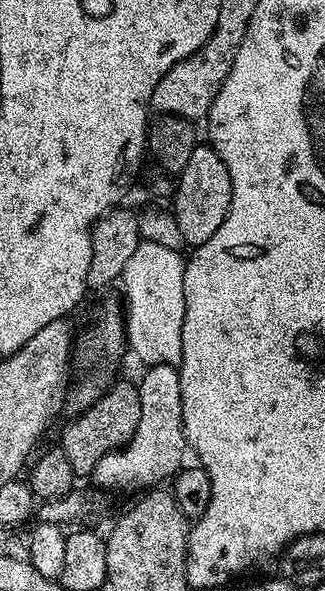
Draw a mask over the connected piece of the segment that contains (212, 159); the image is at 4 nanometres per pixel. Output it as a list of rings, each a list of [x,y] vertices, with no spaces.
[[[199,145],[195,153],[191,153],[187,165],[176,176],[172,199],[171,214],[178,223],[183,243],[195,248],[203,245],[203,241],[211,241],[211,233],[223,225],[231,205],[231,177],[227,173],[227,165],[223,165],[223,157],[219,157],[215,148]]]

